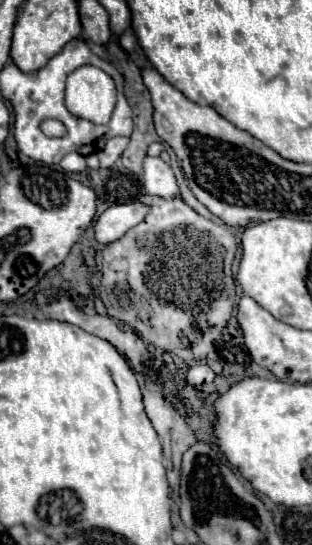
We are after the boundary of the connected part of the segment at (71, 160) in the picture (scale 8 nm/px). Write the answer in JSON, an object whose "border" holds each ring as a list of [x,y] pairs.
{"border":[[[66,154],[64,160],[60,162],[60,166],[68,172],[84,172],[86,170],[86,160],[80,154]]]}

